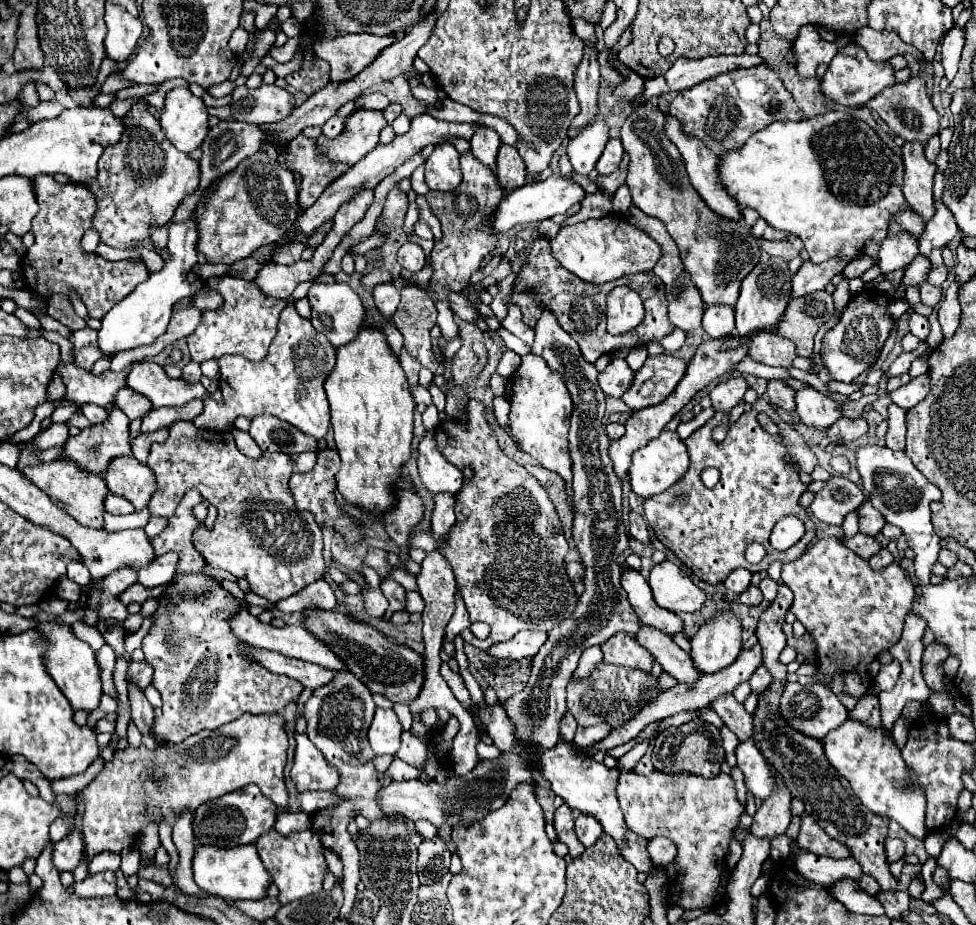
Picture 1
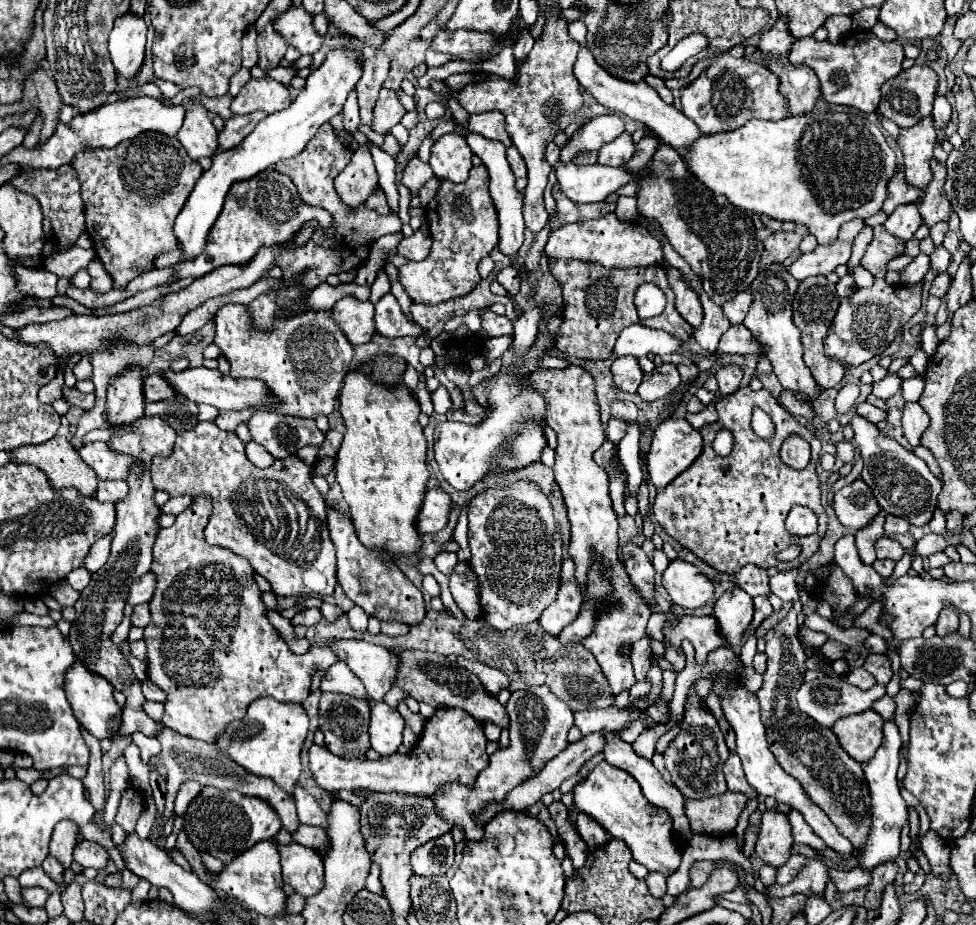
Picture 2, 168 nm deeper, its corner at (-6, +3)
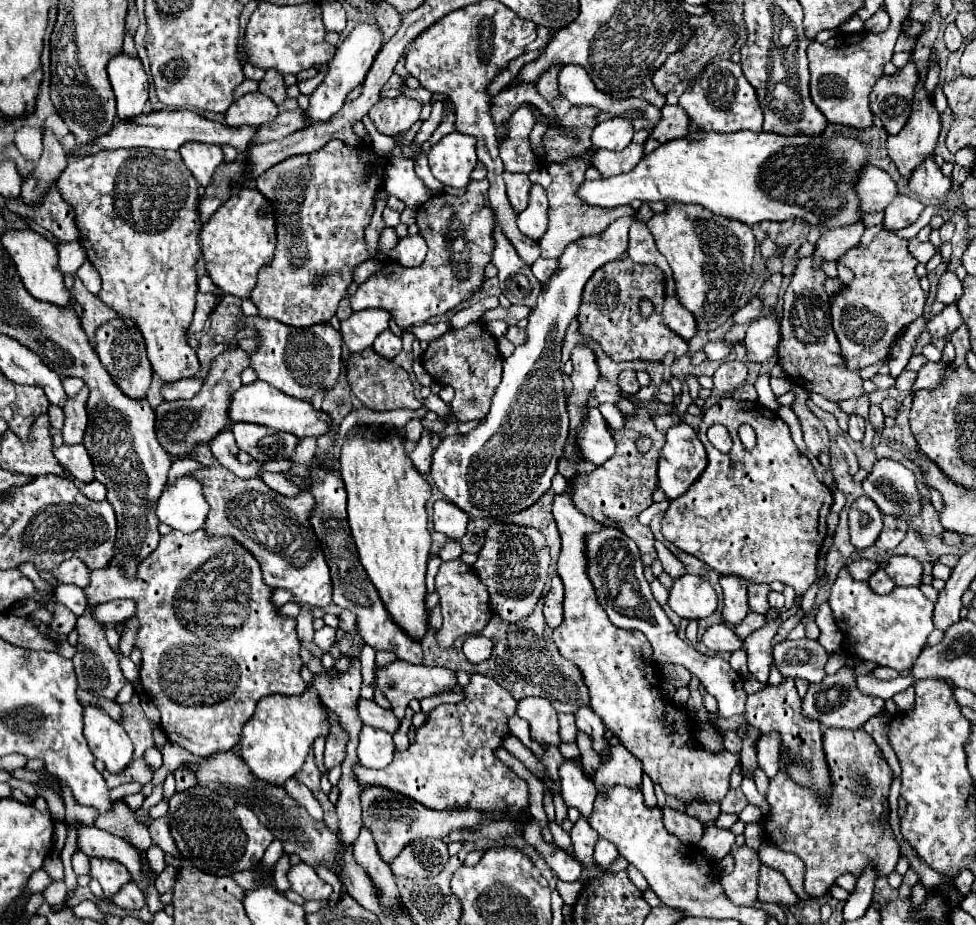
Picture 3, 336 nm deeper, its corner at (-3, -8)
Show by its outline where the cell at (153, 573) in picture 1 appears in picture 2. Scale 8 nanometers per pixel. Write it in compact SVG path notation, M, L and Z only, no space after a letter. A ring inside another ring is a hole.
M145 573L143 577L139 579L133 579L131 587L129 587L129 597L127 597L127 603L129 605L139 605L139 603L147 603L153 595L153 589L155 589L155 581L153 581L153 573Z

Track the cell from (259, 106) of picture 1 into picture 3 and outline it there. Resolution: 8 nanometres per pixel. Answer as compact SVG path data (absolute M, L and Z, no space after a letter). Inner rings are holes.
M262 92L244 94L240 100L234 100L226 110L228 126L260 126L270 124L278 118L278 106L266 98Z

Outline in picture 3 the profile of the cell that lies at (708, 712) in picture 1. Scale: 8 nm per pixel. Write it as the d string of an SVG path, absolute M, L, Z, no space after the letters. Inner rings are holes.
M614 746L614 756L610 764L602 764L592 778L596 788L604 784L624 784L638 788L642 782L642 762L624 746Z

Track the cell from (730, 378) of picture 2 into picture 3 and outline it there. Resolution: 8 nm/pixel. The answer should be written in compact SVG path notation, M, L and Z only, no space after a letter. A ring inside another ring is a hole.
M728 360L724 362L716 374L714 374L714 388L720 392L720 394L732 394L734 390L738 390L744 380L746 380L746 366L738 360Z

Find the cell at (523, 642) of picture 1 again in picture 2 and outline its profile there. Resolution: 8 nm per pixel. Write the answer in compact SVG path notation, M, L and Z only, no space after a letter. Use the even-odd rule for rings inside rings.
M571 559L563 561L561 567L561 589L553 605L549 605L541 615L541 625L547 633L559 635L565 625L569 625L581 609L581 593L575 583L575 563Z

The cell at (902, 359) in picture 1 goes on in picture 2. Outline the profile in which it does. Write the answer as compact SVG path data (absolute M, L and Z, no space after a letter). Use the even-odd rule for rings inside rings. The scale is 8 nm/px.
M773 263L765 269L759 271L757 279L751 283L751 293L755 297L743 325L753 333L753 337L757 341L761 341L763 347L763 355L771 361L773 365L773 373L779 377L781 385L789 391L801 391L805 393L809 399L815 399L819 395L819 387L815 383L815 379L811 377L811 371L805 367L801 355L803 355L803 347L799 341L799 329L795 327L793 319L791 319L791 303L793 303L793 295L797 291L799 281L795 277L791 277L791 273L779 265Z

